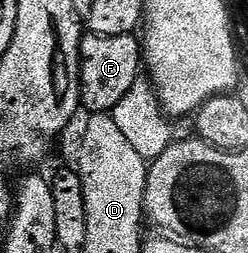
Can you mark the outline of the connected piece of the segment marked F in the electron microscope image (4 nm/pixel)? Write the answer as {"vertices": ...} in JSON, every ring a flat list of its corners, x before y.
{"vertices":[[88,33,80,39,80,103,91,114,111,114,112,108,134,87,134,83,142,73,142,41,139,36,127,33,126,35,98,35]]}

